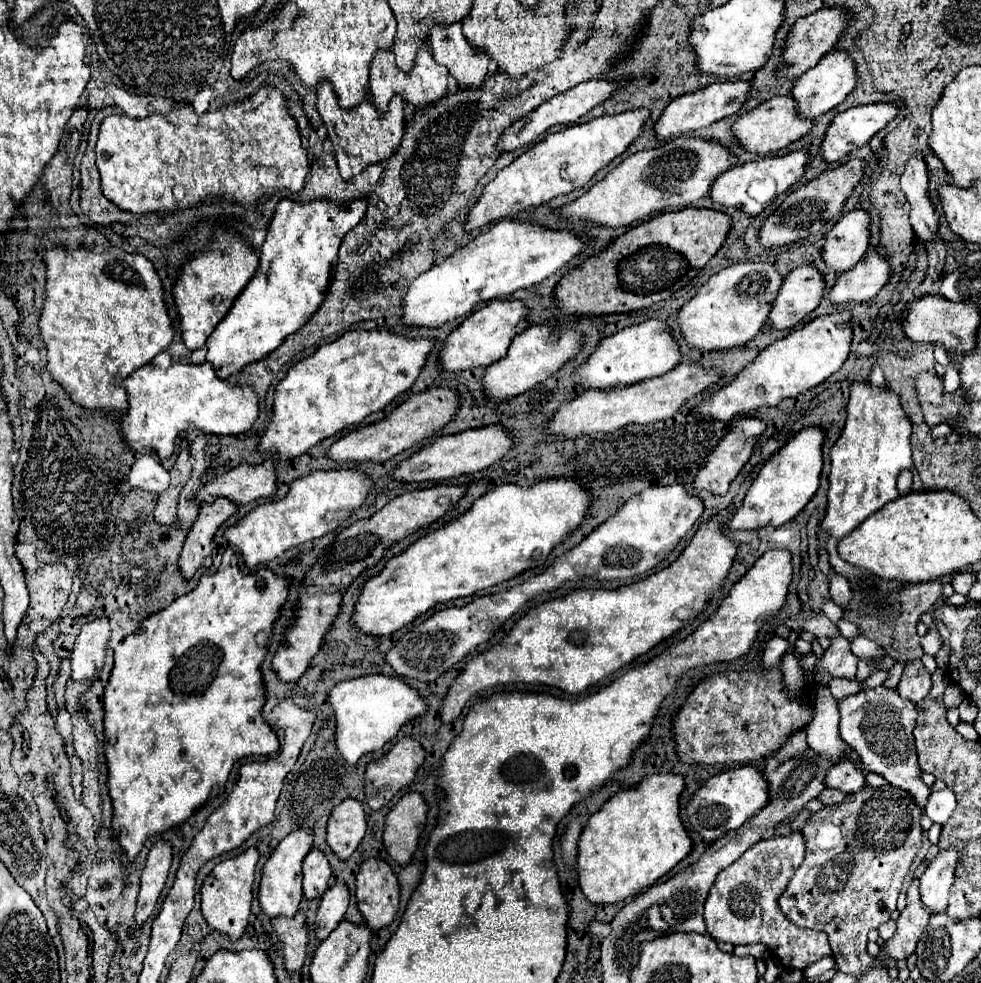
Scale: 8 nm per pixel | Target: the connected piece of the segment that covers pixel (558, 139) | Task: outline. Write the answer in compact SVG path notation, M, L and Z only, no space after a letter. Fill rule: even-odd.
M635 108L613 116L599 116L583 124L573 124L561 132L545 136L525 154L521 154L513 164L503 168L495 176L495 180L485 186L479 202L471 208L467 216L465 230L471 232L477 228L487 228L499 218L513 218L521 210L545 204L555 196L569 194L571 190L585 186L603 166L607 166L613 158L621 156L641 136L649 116L651 112L647 108ZM563 164L567 164L567 172L573 178L571 182L559 178Z

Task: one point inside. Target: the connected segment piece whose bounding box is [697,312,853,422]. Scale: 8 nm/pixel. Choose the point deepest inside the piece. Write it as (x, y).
(807, 357)

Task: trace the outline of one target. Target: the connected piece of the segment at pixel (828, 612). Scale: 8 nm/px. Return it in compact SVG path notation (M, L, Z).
M829 600L829 602L823 604L823 614L825 614L833 624L837 624L837 622L843 618L843 610L841 610L833 600Z

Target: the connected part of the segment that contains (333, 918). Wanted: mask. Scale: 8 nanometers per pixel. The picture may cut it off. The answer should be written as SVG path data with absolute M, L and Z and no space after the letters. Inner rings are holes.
M335 882L321 900L321 906L317 910L317 938L323 940L329 936L329 932L343 920L347 906L349 906L349 888L345 882Z

